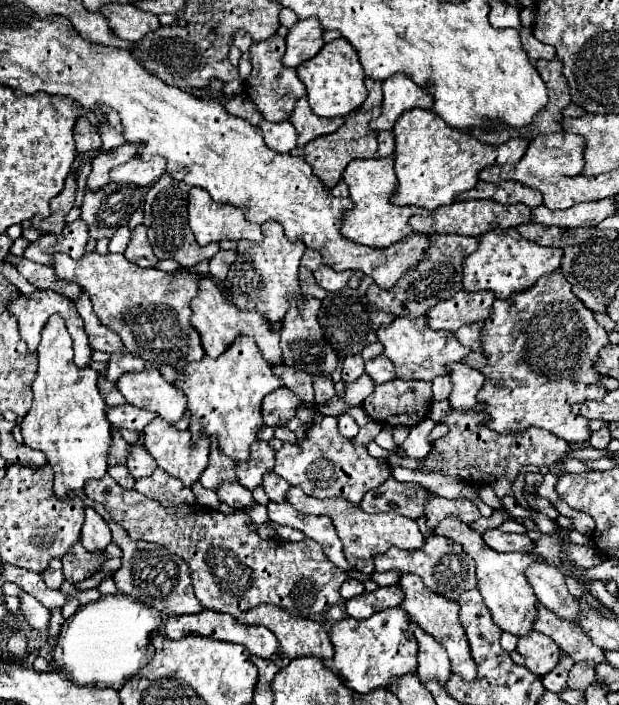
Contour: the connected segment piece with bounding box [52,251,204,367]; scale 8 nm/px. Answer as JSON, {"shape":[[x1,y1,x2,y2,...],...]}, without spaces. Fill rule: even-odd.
{"shape":[[86,251,78,261,68,257,66,253,56,253,52,267,54,267,54,273,58,275,58,279,74,281,90,293,94,311,100,317,100,321,108,329,118,333,122,343,126,347,130,347,130,351,134,351,134,355,142,355,142,359,156,363,156,365,166,363,172,367,178,365,180,361,198,361,204,357,204,349,200,345,200,335,198,335,198,331,194,331,194,327,190,327,190,299,198,293,196,285,200,279,196,273,178,271,178,275,172,275,172,273,164,273,164,271,158,271,152,267,142,269,142,267,130,263,124,255,116,255,116,253,100,255,98,251,92,251,92,253]]}

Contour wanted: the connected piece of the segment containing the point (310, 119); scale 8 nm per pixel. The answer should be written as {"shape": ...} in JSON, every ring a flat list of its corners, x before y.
{"shape":[[306,97,298,99,298,103,296,103,296,107,294,107,288,121,296,127,298,147,304,147,308,141,312,141,312,139,316,139,320,135,330,135,342,125,342,117,322,119,318,115,312,115]]}

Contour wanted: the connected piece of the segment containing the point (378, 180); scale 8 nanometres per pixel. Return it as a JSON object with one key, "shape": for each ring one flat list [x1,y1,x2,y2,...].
{"shape":[[374,157,374,159,364,159,364,161,352,161,344,171,344,181,350,189,350,199,354,203,354,209,344,215,344,223,342,223,342,235,348,237,350,241,362,243,366,247,384,249,384,247,390,247,390,245,402,241,404,237,408,237,412,233,412,227,408,223,408,219,412,215,430,215,430,211,420,209,420,207,398,207,398,205,390,203,390,199,398,187,392,157,386,157,386,159]]}

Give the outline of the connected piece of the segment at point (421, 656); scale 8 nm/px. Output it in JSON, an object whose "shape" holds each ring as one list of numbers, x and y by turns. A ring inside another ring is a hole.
{"shape":[[408,619,408,623,418,641,418,671,416,673,420,681,434,677,446,685,446,679,450,675,450,659,446,651,442,649,442,645,438,645,438,641,434,641,434,637,430,637,424,629,420,629,412,619]]}

